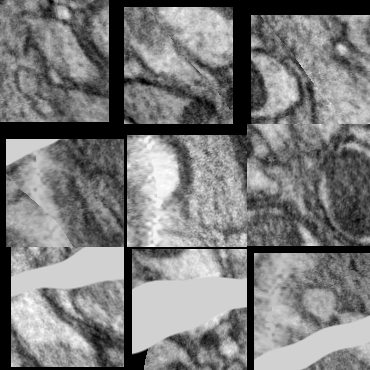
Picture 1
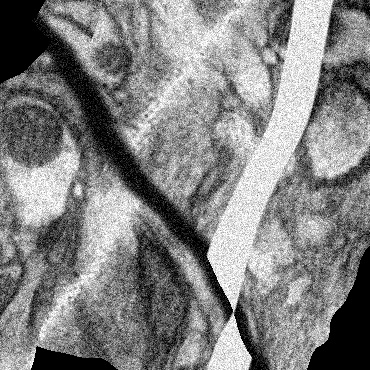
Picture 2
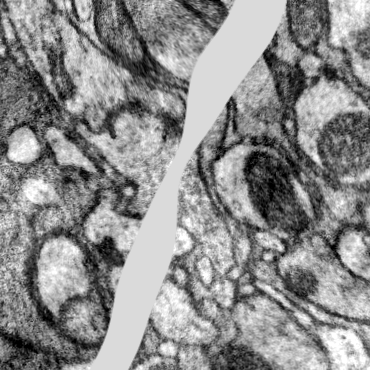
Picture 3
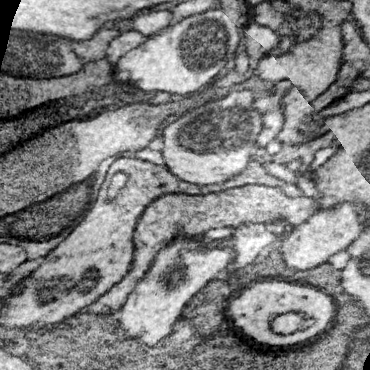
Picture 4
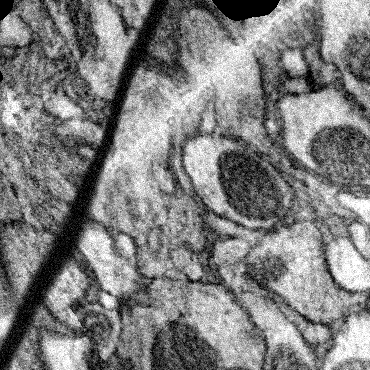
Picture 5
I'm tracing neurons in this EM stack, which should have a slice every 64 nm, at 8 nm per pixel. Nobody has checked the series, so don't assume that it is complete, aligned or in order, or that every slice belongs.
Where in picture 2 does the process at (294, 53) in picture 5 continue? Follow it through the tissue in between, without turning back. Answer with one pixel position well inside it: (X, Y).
(28, 243)

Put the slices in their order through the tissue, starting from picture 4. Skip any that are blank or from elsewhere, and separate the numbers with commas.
4, 2, 3, 1, 5

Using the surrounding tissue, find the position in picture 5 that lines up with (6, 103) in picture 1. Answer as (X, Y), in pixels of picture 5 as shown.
(183, 227)

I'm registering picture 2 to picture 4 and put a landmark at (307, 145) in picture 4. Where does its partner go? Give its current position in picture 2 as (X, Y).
(135, 69)

